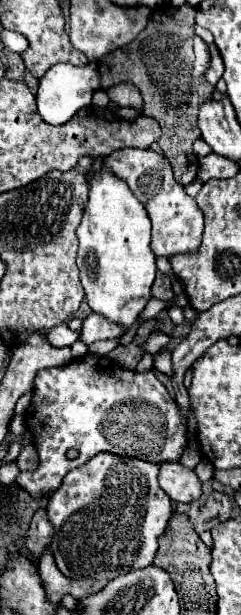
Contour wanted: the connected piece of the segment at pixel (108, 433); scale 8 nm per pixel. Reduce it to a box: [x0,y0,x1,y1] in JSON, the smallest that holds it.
[16,353,186,499]

